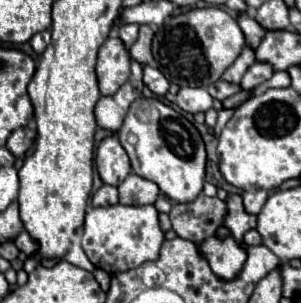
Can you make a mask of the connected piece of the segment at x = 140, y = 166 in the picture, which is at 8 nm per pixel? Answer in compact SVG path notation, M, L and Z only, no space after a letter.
M137 98L125 116L117 138L131 160L133 172L153 180L165 196L175 202L191 202L201 194L207 160L205 144L197 128L171 106L157 98Z

